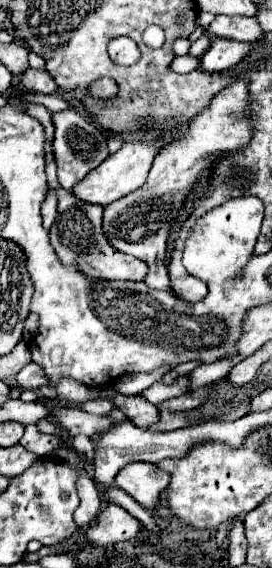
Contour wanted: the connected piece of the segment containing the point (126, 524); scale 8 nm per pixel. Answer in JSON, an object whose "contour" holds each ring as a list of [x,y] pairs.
{"contour":[[[110,503],[106,511],[100,513],[100,517],[90,525],[86,531],[88,543],[96,547],[106,547],[118,541],[130,541],[142,531],[142,523],[132,517],[124,507]]]}

